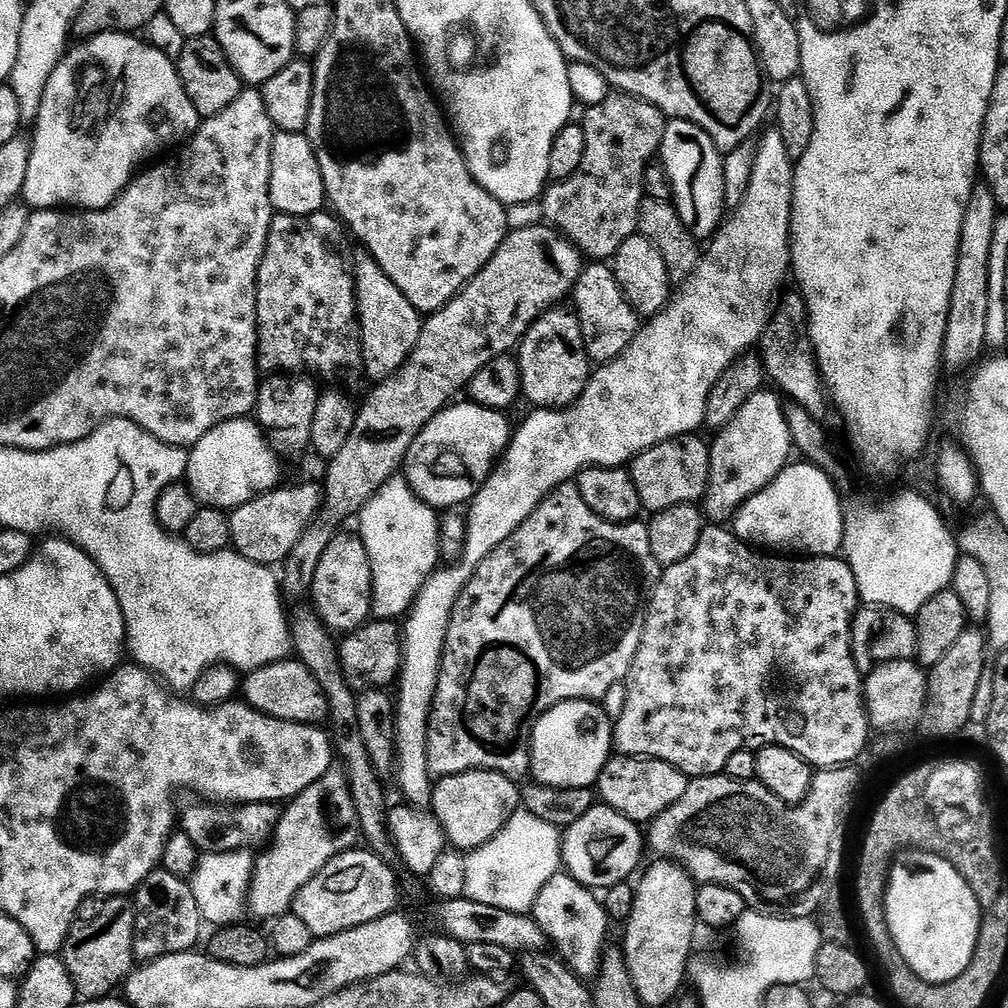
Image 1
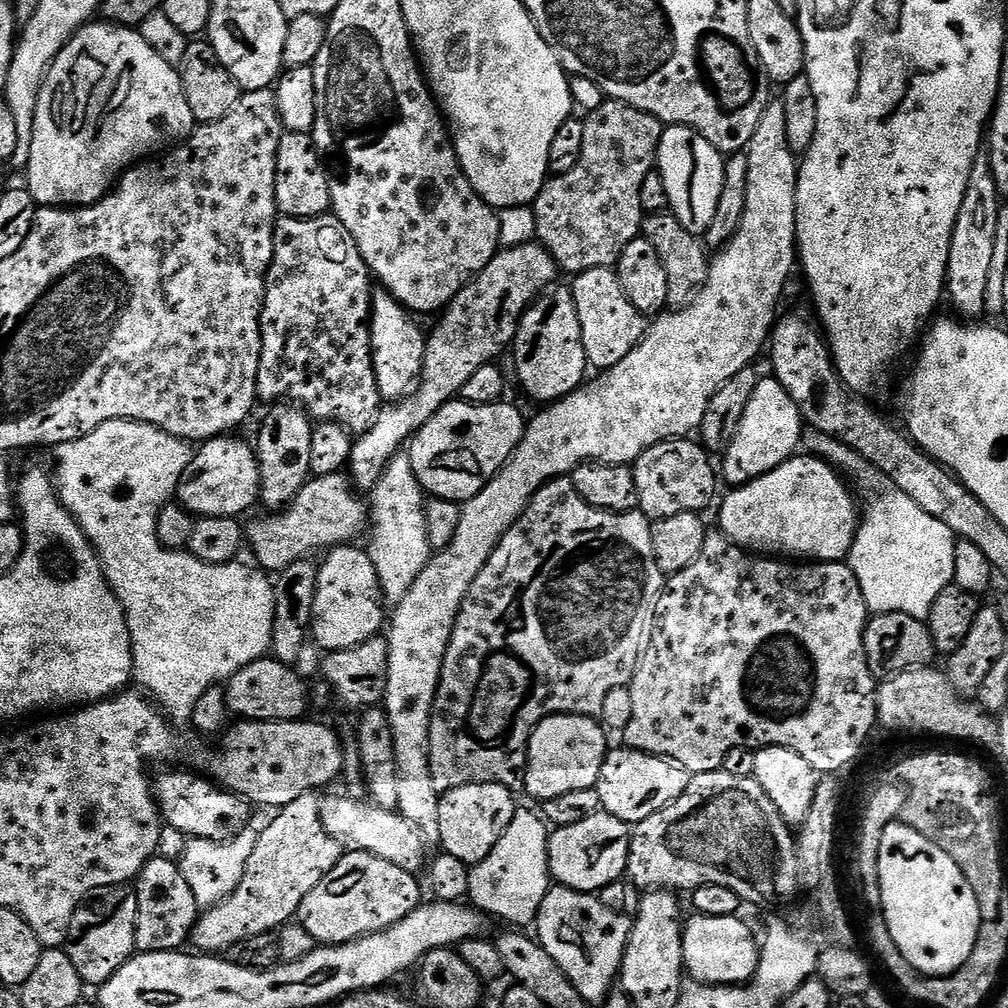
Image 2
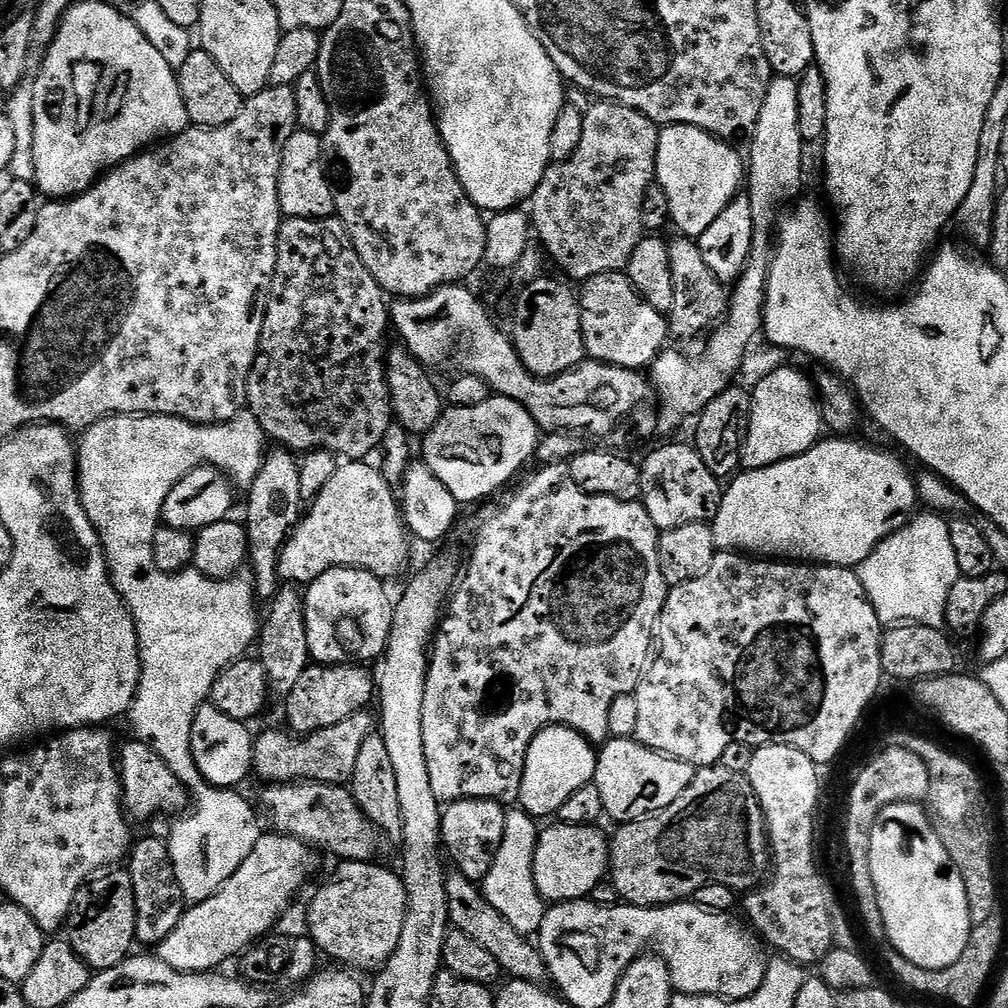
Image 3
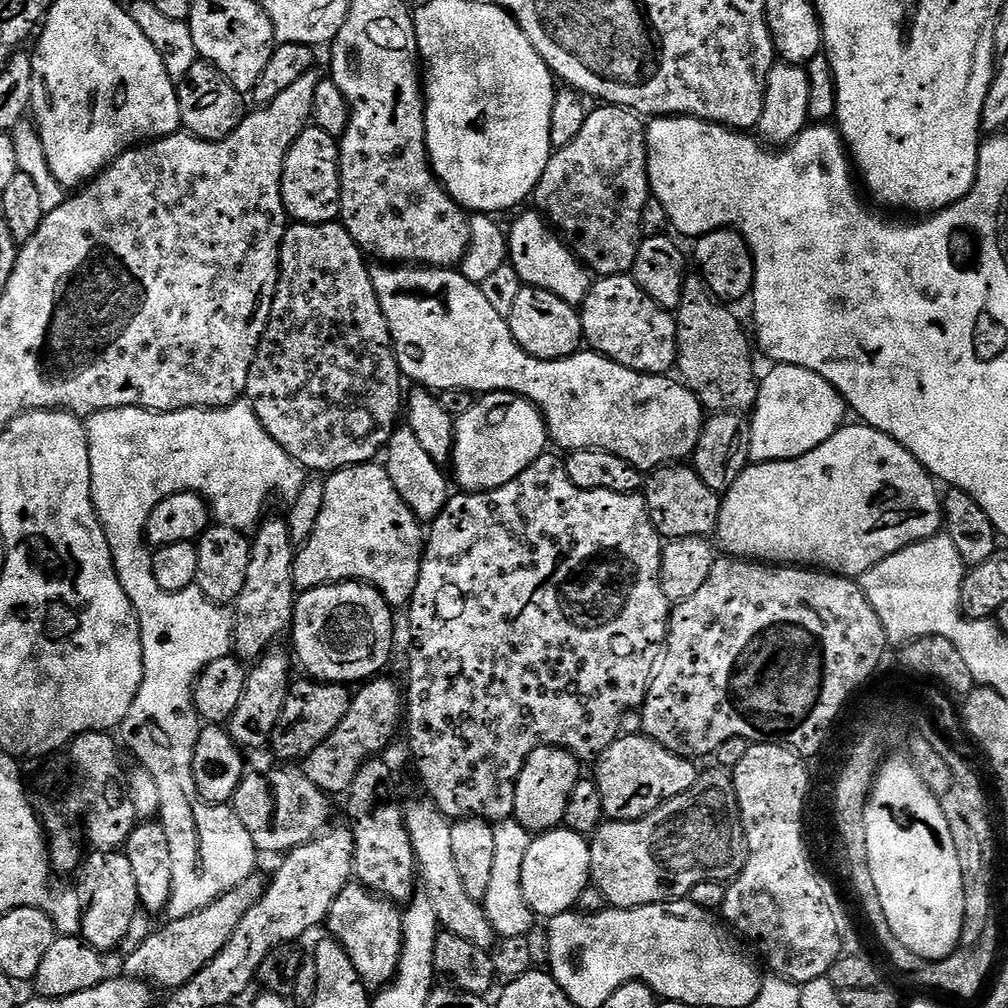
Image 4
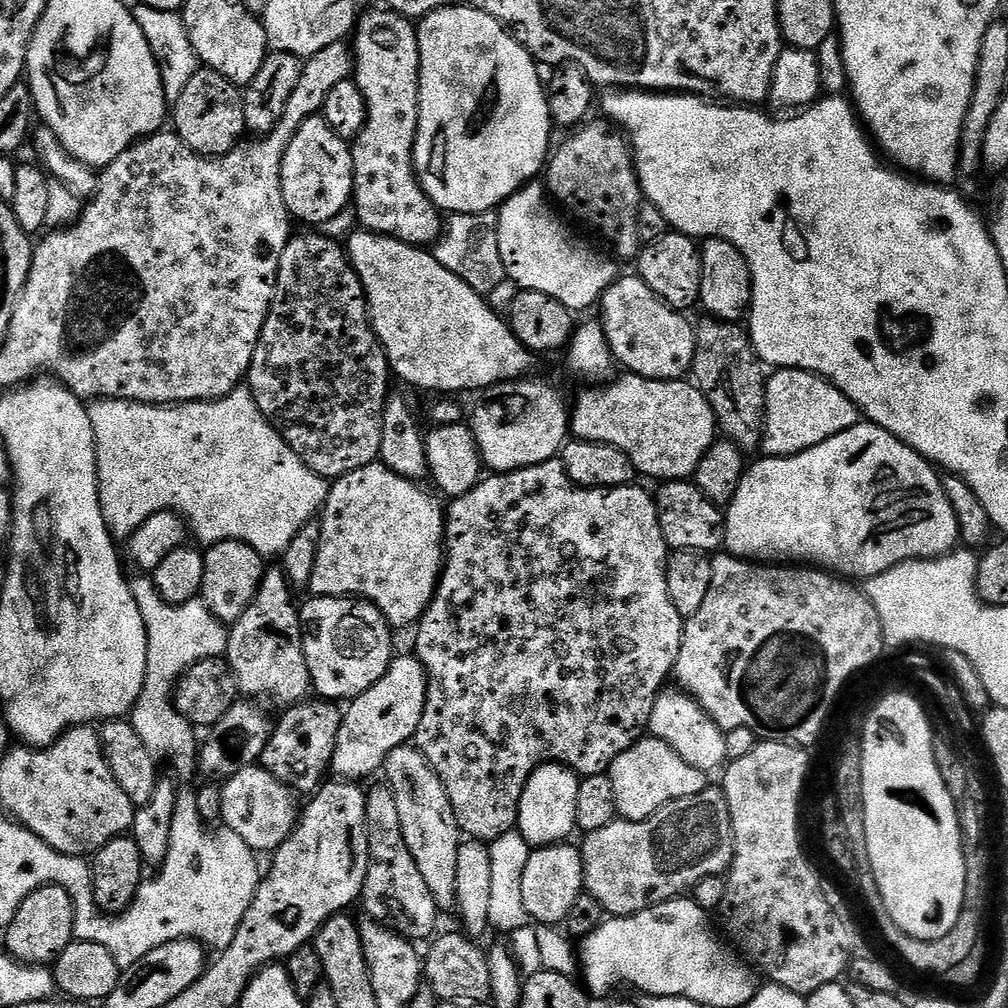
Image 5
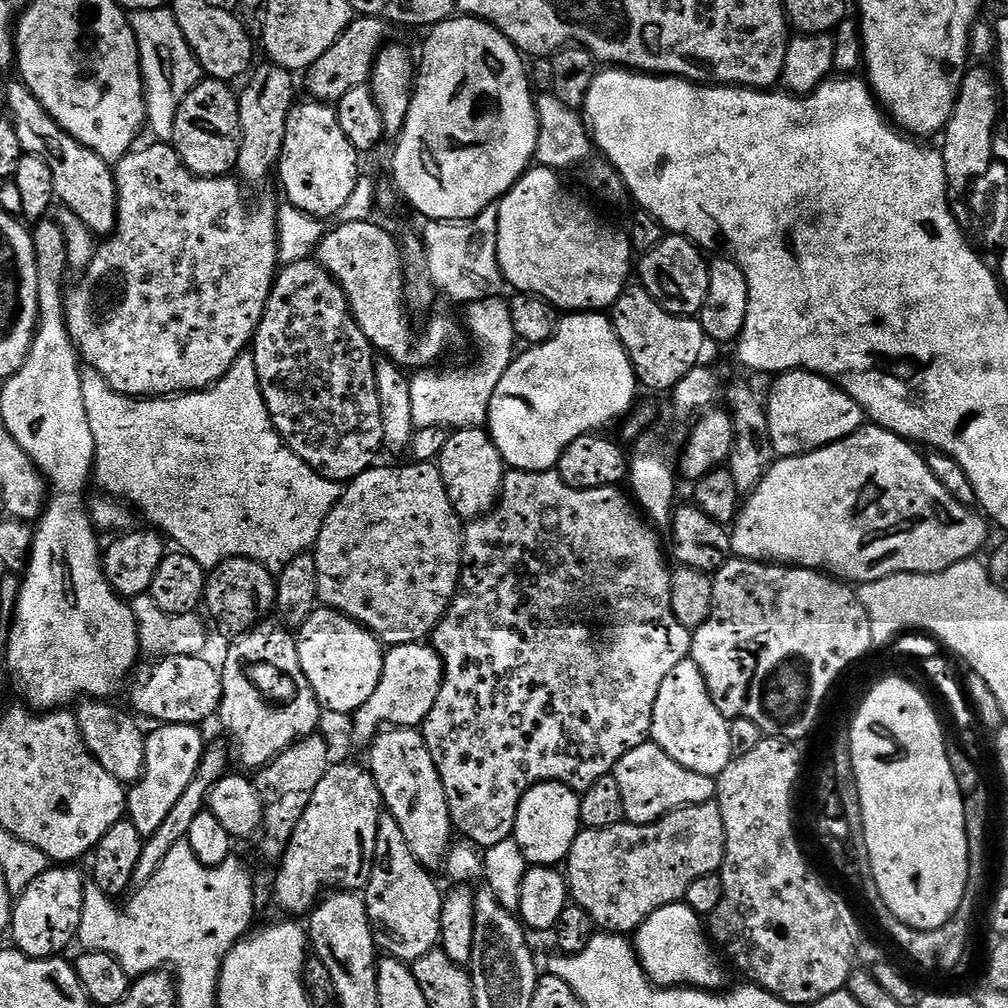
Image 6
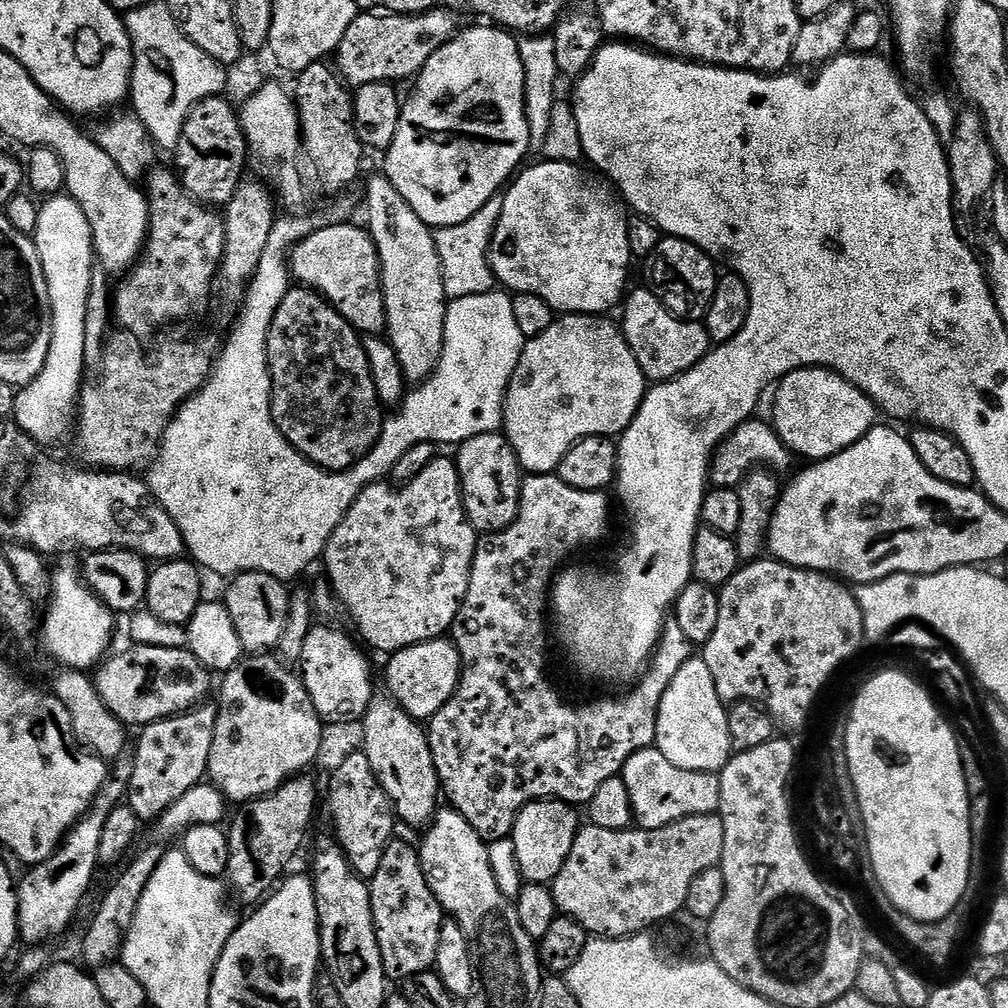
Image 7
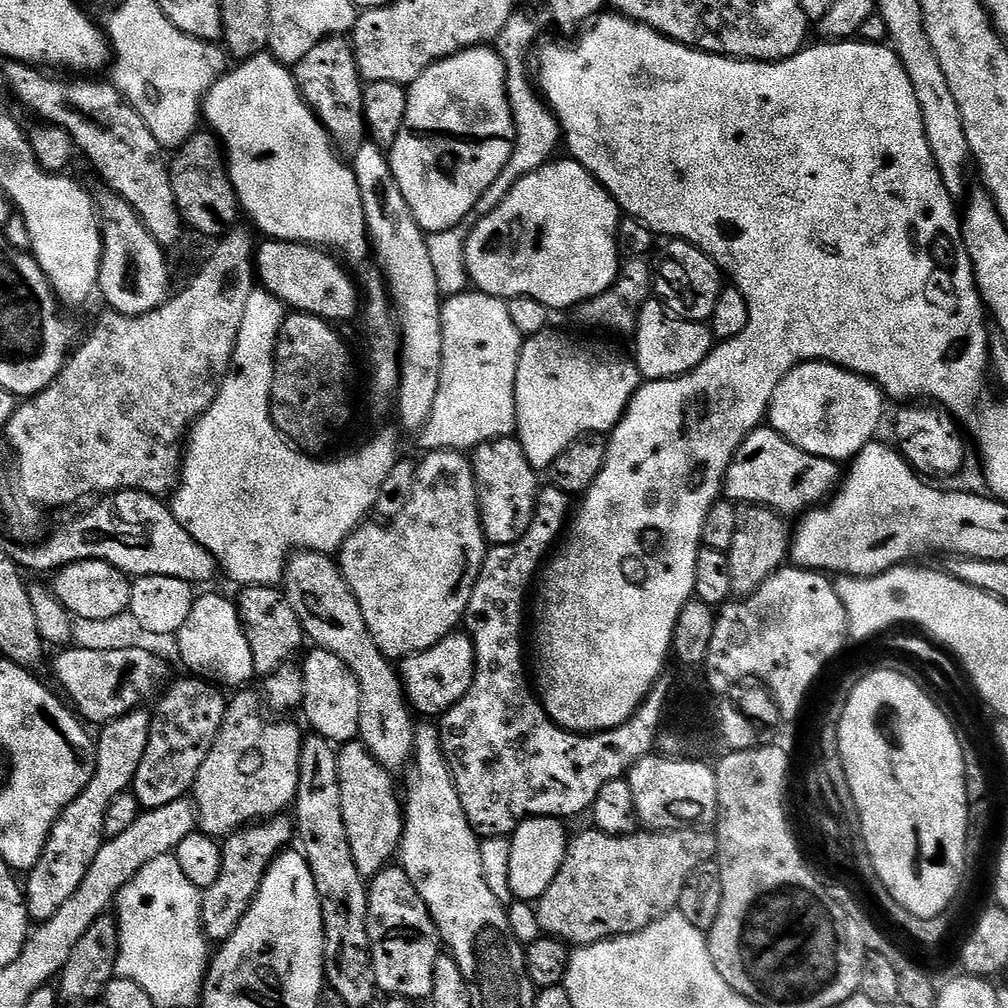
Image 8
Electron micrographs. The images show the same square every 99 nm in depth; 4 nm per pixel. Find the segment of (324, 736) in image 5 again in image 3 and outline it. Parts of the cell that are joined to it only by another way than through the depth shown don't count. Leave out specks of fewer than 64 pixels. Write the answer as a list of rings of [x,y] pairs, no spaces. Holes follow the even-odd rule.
[[[313,663],[306,670],[302,670],[302,675],[298,678],[298,683],[294,685],[294,690],[286,698],[288,704],[284,712],[288,715],[287,727],[293,733],[301,736],[309,736],[312,732],[326,730],[326,726],[338,726],[338,722],[346,722],[354,714],[365,711],[369,707],[368,703],[373,703],[377,695],[376,682],[371,671],[367,672],[367,667],[360,664],[317,664]]]

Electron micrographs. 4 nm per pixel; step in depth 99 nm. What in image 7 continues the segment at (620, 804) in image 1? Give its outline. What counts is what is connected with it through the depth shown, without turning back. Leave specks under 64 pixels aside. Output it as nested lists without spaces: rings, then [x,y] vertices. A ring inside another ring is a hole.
[[[655,746],[638,750],[624,763],[622,775],[630,793],[630,806],[634,806],[635,823],[647,832],[670,826],[682,818],[719,813],[719,775],[675,767]]]

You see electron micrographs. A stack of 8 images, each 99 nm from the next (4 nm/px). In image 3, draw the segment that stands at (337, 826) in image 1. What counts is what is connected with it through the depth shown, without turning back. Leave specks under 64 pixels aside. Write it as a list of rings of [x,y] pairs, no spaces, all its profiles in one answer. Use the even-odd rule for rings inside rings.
[[[283,834],[261,835],[246,862],[210,898],[191,905],[170,938],[158,946],[158,958],[179,972],[210,972],[231,956],[239,957],[273,931],[276,919],[300,892],[316,868],[317,853],[309,845]]]

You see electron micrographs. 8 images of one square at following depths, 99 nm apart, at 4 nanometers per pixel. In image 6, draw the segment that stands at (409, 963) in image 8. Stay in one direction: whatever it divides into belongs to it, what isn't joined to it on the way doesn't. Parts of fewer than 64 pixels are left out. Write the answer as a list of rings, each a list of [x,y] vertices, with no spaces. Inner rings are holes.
[[[381,815],[372,877],[362,895],[372,931],[376,933],[376,943],[388,951],[385,953],[391,959],[413,962],[439,945],[445,893],[440,892],[432,876],[433,873],[414,858],[410,846],[406,846],[398,822],[394,822],[392,816]]]

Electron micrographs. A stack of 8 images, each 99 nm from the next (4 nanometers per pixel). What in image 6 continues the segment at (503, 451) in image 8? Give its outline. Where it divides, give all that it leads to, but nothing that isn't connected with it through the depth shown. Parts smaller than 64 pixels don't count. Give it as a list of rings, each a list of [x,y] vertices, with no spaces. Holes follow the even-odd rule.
[[[483,427],[455,429],[446,446],[442,446],[438,467],[442,482],[446,482],[446,494],[450,494],[450,502],[461,521],[476,520],[496,507],[504,485],[506,465],[498,446],[494,446],[492,435]]]

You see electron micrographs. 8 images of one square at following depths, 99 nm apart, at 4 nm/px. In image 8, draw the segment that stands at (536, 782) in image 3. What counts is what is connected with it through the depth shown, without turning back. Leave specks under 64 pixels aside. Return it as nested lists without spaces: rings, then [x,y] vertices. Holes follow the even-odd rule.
[[[532,816],[523,820],[510,837],[510,890],[520,902],[539,902],[542,894],[550,890],[550,882],[558,878],[562,862],[568,853],[570,832],[564,829],[565,821],[555,816]]]

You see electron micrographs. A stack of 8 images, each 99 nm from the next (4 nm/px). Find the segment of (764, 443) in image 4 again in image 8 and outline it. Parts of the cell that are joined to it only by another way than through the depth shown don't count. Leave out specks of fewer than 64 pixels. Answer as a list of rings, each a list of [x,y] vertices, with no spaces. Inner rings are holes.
[[[810,360],[799,364],[774,390],[774,398],[768,403],[767,423],[775,432],[782,434],[791,444],[806,450],[806,454],[821,456],[837,462],[851,461],[867,444],[873,443],[876,431],[880,428],[880,419],[884,416],[886,397],[880,387],[866,376],[839,368],[836,364],[825,364],[819,360]]]

